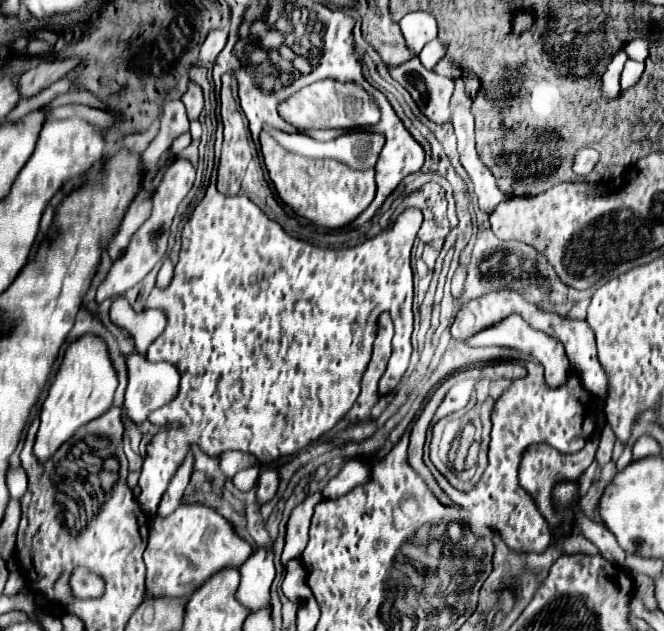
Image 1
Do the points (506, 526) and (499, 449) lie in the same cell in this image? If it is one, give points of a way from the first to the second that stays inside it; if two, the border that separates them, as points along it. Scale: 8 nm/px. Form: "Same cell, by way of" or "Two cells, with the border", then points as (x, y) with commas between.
Same cell, by way of (505, 525), (493, 458)

